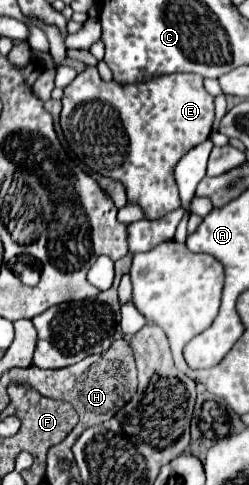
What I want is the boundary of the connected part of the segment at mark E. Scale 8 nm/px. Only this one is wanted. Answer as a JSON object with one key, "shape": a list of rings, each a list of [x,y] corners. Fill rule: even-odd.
{"shape":[[[91,66],[65,88],[61,112],[61,128],[71,148],[81,154],[81,160],[91,168],[91,172],[123,182],[127,188],[127,200],[137,202],[149,220],[157,220],[159,216],[179,208],[179,192],[173,178],[173,168],[181,156],[209,138],[213,120],[213,96],[205,90],[199,74],[171,74],[137,84],[117,84],[103,82],[97,68]]]}

